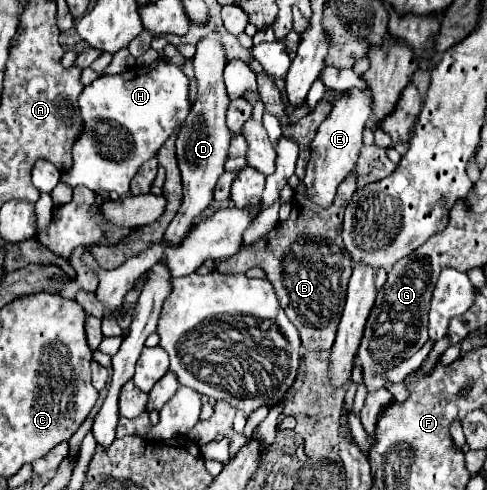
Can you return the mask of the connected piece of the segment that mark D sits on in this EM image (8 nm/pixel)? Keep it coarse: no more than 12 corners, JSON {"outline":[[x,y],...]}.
{"outline":[[220,33],[200,39],[198,97],[176,139],[184,199],[164,233],[180,245],[214,201],[232,133]]}

